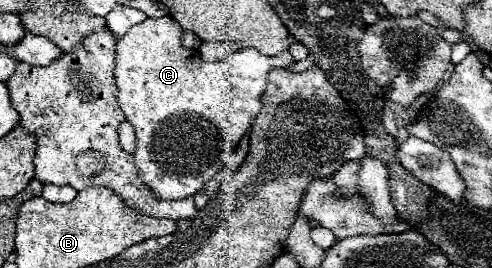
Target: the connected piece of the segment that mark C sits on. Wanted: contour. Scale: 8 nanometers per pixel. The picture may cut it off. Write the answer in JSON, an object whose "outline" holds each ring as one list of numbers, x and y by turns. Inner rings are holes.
{"outline":[[170,16,146,18,116,40,118,56,114,76,120,90,118,104,136,130,134,162,138,176,152,190,152,196,160,200,180,200,200,192,204,184,224,168,226,156,236,150,240,138,258,116,260,96,264,94,270,68,296,64,288,50,268,58,252,48,238,50,220,62,204,62,196,50,180,44,182,32,182,26]]}

